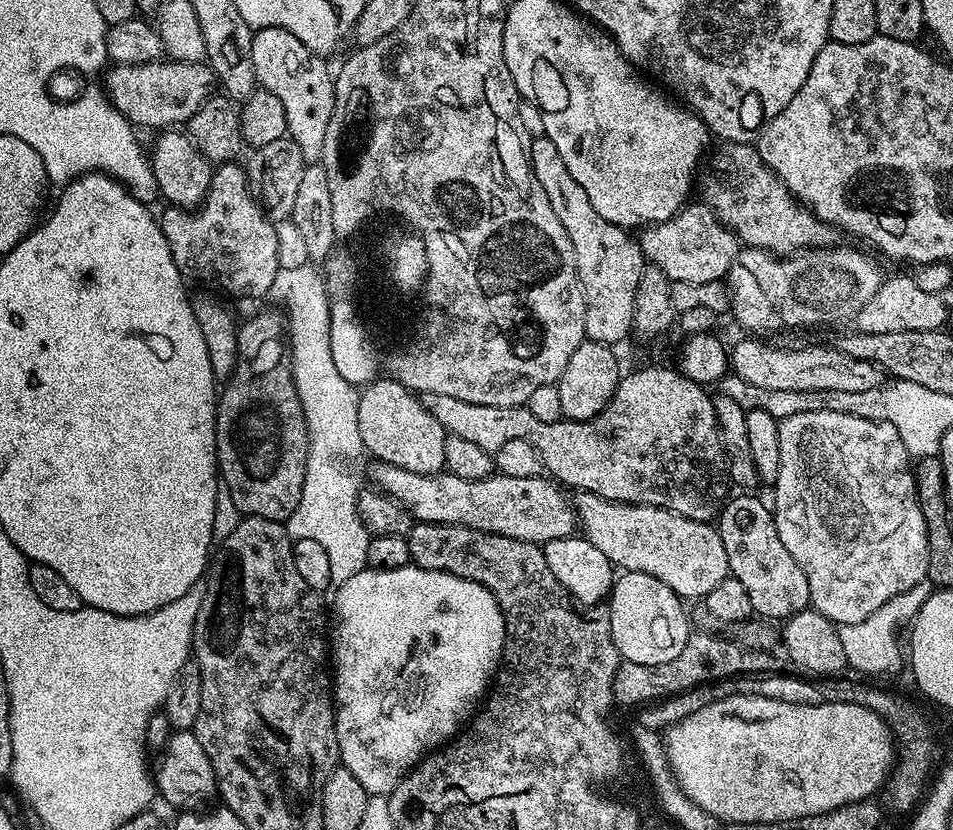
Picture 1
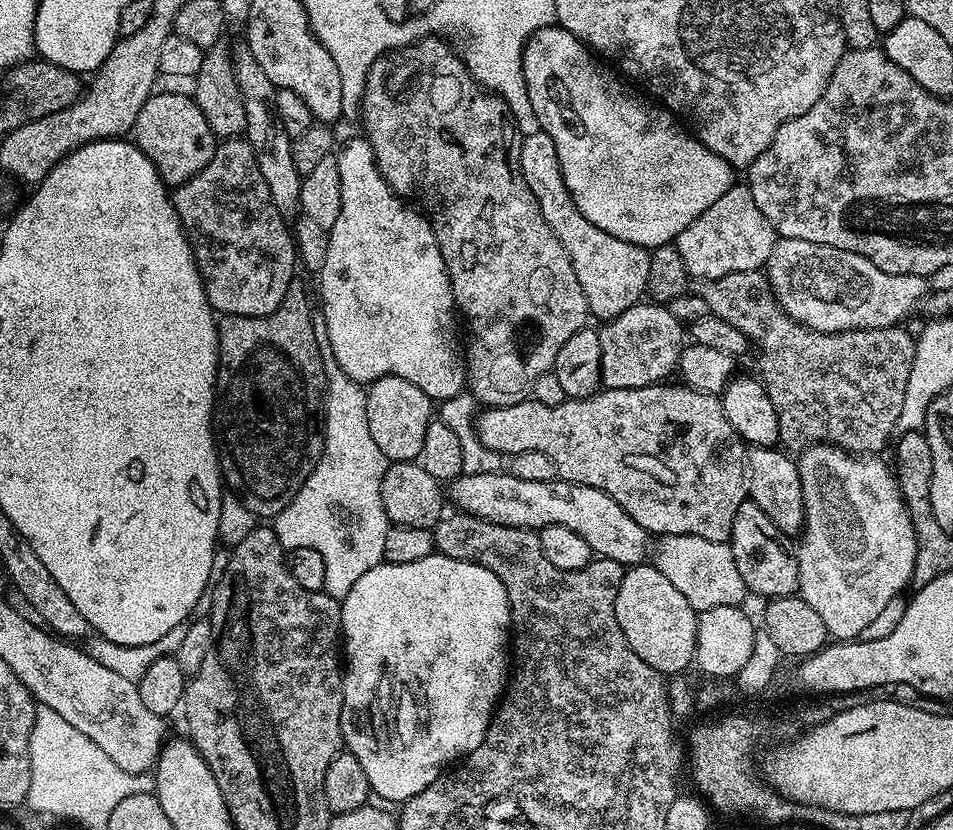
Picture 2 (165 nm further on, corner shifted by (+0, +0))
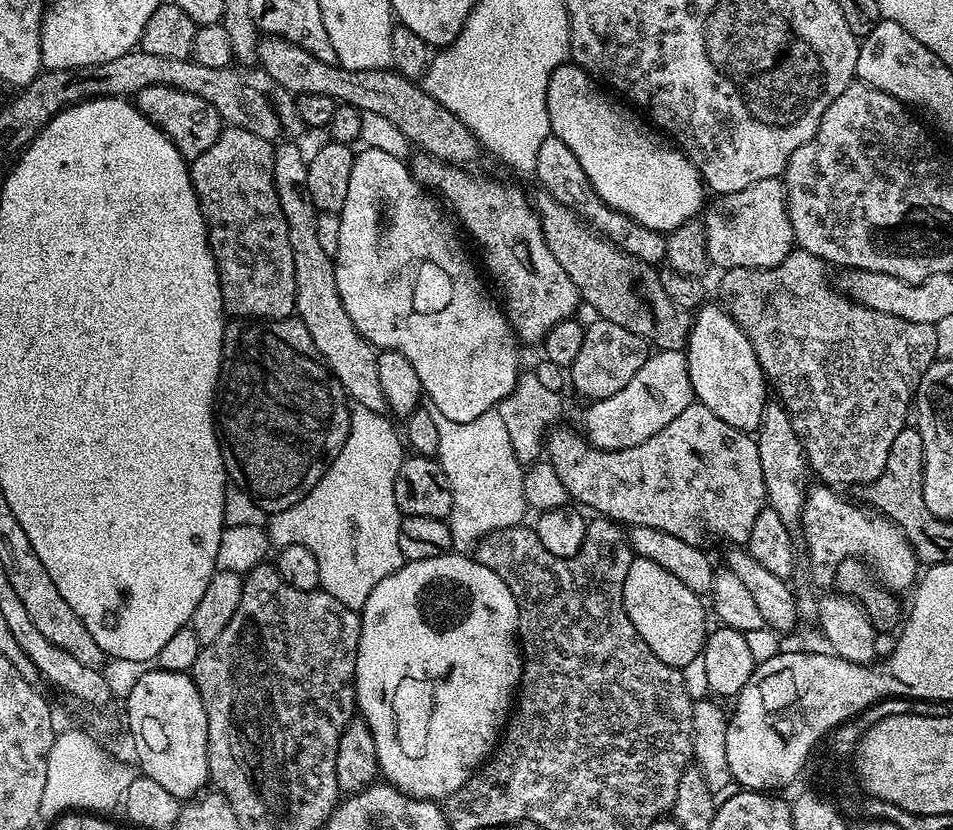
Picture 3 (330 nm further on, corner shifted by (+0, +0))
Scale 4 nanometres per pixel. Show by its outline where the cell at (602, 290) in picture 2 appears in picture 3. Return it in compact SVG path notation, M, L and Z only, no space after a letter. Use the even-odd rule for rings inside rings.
M550 134L546 138L546 142L542 142L542 146L538 150L534 176L535 179L540 179L539 187L543 191L549 192L559 204L574 210L584 220L589 221L591 227L595 228L601 236L614 242L626 254L636 256L639 260L645 260L647 264L653 266L659 265L664 260L667 235L650 230L646 226L634 222L634 218L606 206L606 202L602 202L602 198L598 198L594 186L590 186L590 178L586 178L586 170L582 170L578 158L574 158L570 146L566 146L566 142L562 142L562 138Z

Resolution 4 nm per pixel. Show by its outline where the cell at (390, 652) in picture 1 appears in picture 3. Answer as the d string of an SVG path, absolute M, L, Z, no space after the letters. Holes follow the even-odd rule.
M449 554L425 560L409 560L390 578L382 578L370 598L366 598L360 614L360 641L356 659L356 707L359 715L370 726L374 734L374 747L378 749L378 762L383 779L392 787L419 800L447 801L472 777L472 773L481 767L493 755L498 737L508 722L514 707L514 691L519 687L523 672L522 650L519 646L519 625L516 599L510 594L510 586L494 574L485 564L480 564L471 555L456 556Z

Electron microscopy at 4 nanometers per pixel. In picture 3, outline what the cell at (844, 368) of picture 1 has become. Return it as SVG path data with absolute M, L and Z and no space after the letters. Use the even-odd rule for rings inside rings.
M653 351L642 368L634 374L630 382L616 394L608 398L593 400L584 412L583 435L588 443L607 452L617 452L638 446L662 426L670 426L686 406L694 402L690 378L688 377L688 357L683 351L662 352Z

